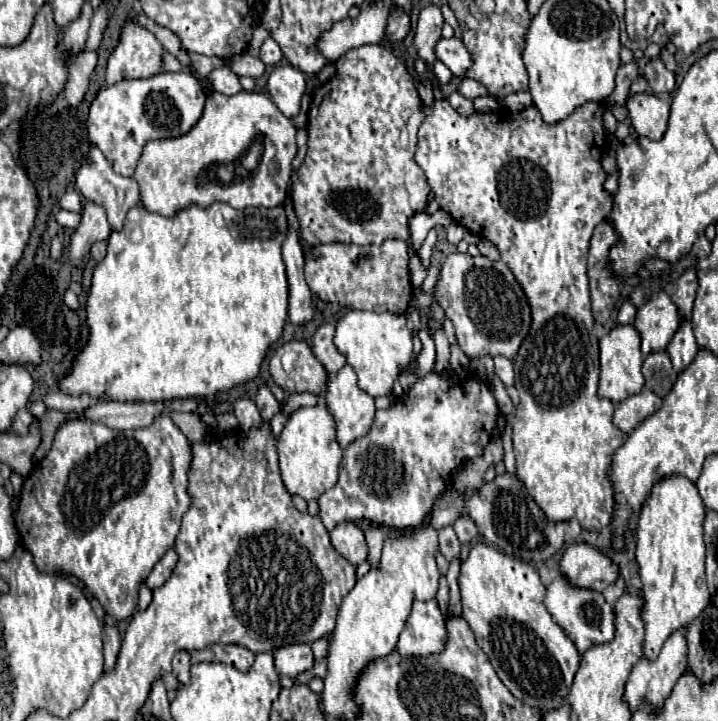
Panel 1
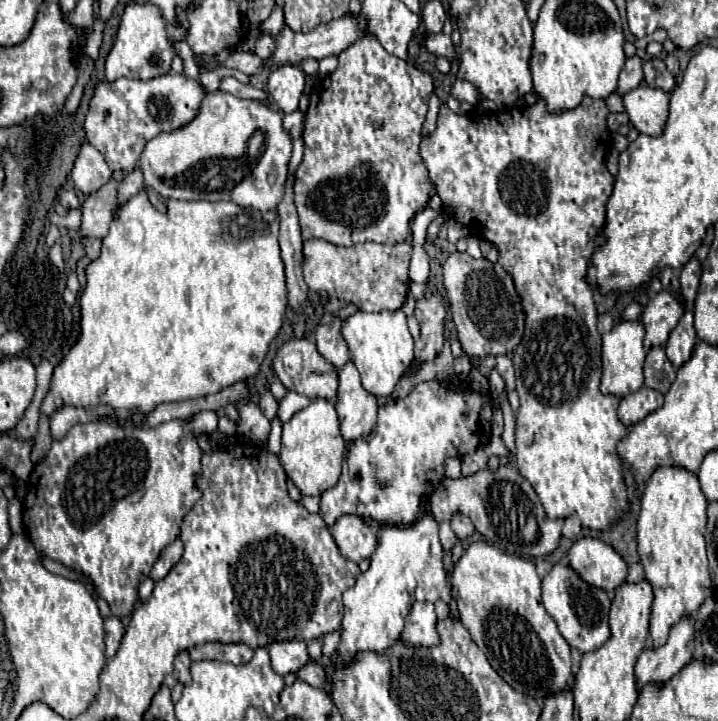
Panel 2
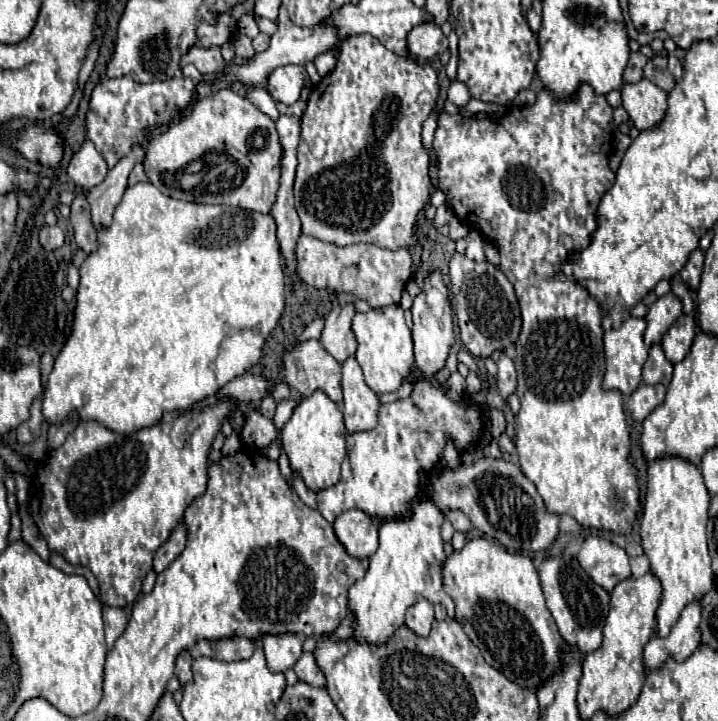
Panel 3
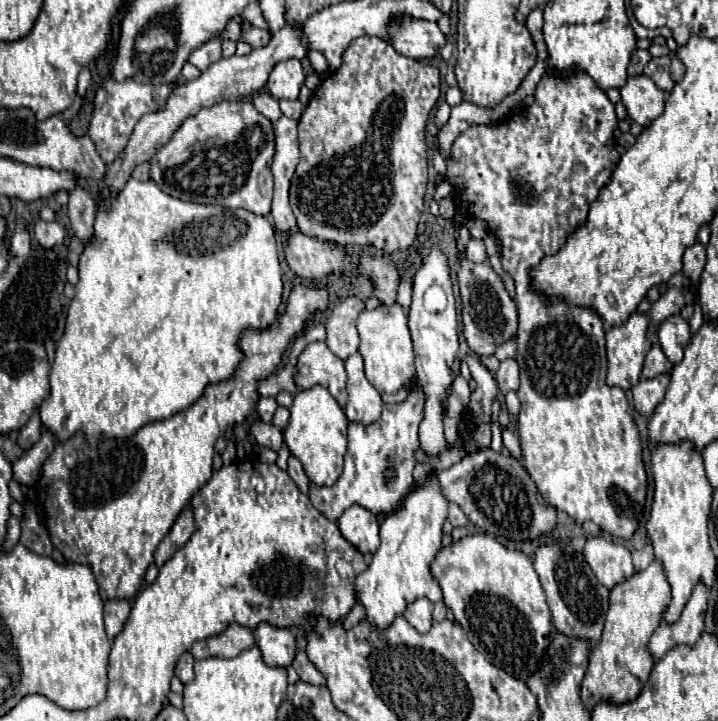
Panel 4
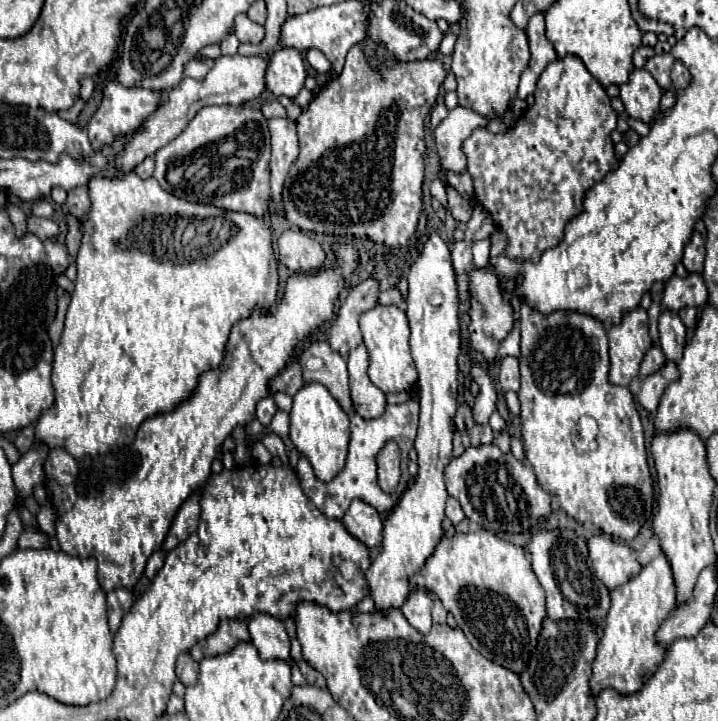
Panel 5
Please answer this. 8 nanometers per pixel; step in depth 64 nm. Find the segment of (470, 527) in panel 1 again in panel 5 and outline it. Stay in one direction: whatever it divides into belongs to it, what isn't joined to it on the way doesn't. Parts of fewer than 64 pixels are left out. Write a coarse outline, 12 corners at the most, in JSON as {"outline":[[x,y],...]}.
{"outline":[[452,496],[446,500],[446,516],[454,526],[464,520],[460,502]]}

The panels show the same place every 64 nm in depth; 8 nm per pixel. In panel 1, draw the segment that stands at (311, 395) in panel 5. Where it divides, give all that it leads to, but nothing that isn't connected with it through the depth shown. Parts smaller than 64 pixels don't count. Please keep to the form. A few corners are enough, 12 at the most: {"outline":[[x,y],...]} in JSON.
{"outline":[[324,398],[278,438],[290,494],[316,500],[338,482],[342,448]]}

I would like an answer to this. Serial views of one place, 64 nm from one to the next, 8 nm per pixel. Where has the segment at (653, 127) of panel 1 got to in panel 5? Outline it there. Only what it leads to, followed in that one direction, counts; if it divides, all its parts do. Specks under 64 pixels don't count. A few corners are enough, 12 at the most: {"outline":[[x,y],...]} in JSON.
{"outline":[[644,68],[620,84],[628,116],[652,122],[662,88]]}

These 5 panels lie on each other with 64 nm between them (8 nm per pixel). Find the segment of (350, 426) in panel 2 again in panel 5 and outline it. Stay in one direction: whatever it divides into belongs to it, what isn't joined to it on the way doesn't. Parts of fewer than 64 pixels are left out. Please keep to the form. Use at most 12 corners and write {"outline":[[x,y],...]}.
{"outline":[[368,350],[348,354],[354,412],[366,420],[386,408],[386,394],[368,378]]}

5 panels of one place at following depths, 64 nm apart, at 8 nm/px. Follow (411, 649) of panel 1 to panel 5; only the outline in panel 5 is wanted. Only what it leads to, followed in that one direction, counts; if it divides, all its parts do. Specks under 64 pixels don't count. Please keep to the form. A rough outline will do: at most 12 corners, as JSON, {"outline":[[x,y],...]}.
{"outline":[[412,590],[402,614],[418,632],[432,626],[432,598]]}

